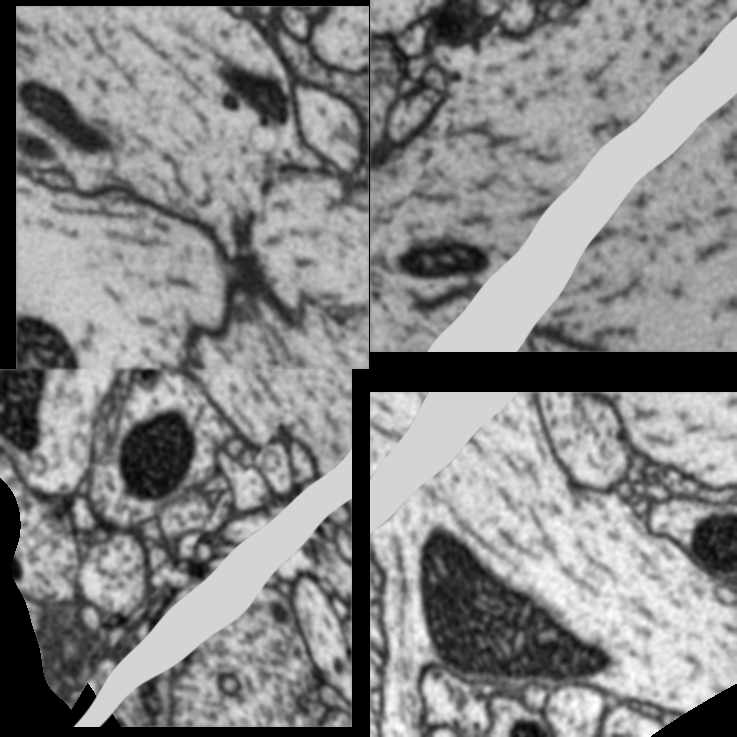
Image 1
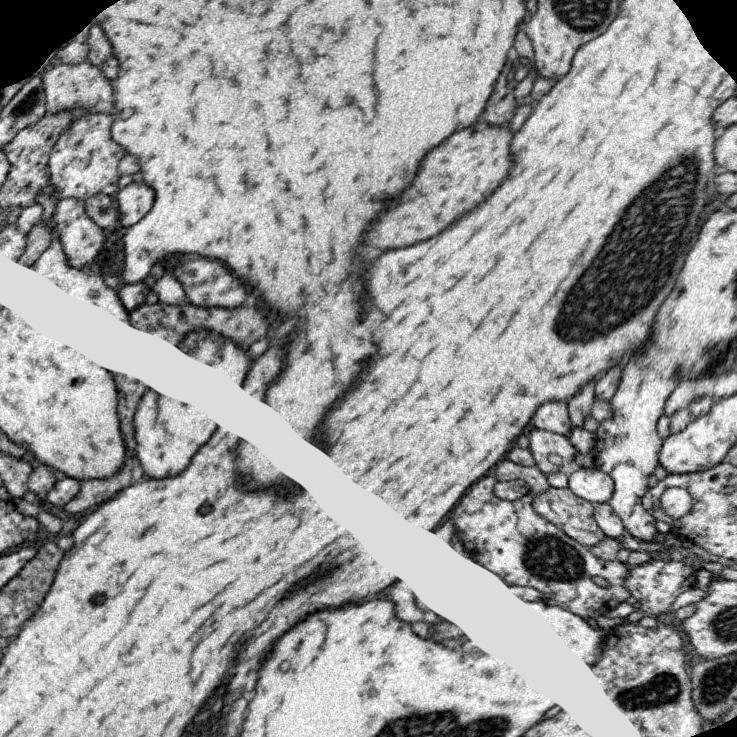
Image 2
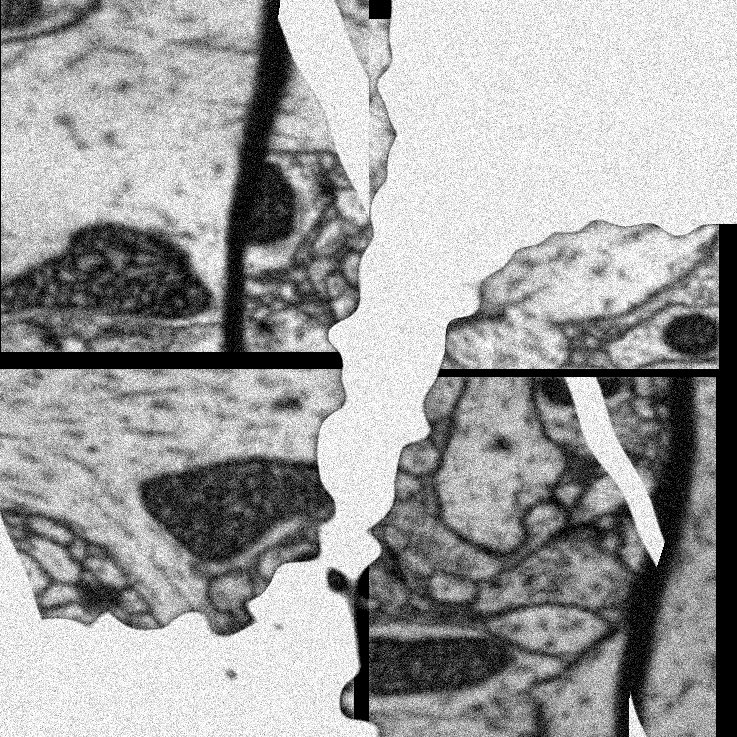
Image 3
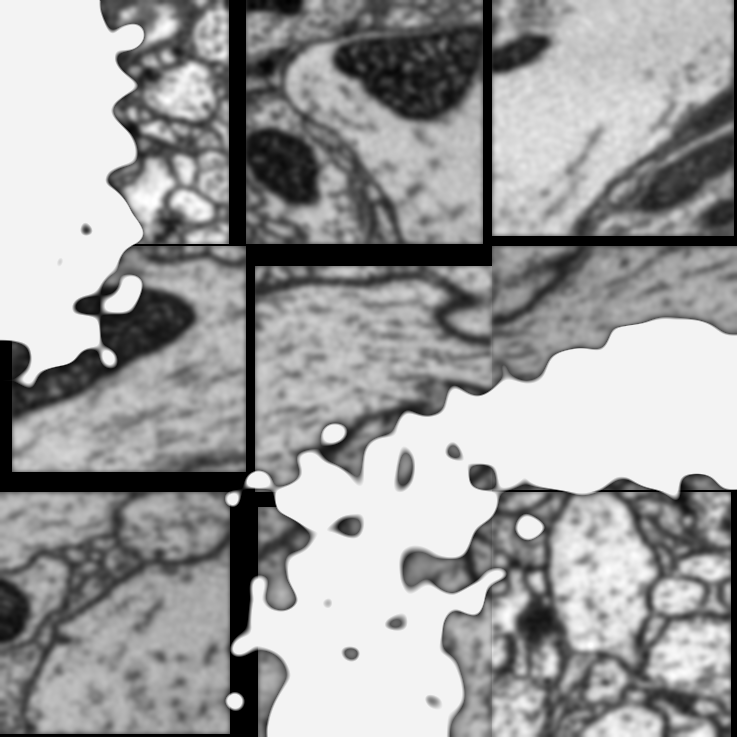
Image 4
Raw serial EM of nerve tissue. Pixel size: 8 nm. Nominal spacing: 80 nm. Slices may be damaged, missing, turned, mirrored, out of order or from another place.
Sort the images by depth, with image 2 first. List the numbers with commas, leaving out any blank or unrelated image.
2, 4, 1, 3

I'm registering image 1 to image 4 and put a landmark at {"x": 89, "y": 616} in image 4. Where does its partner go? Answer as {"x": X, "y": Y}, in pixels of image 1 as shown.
{"x": 699, "y": 466}

